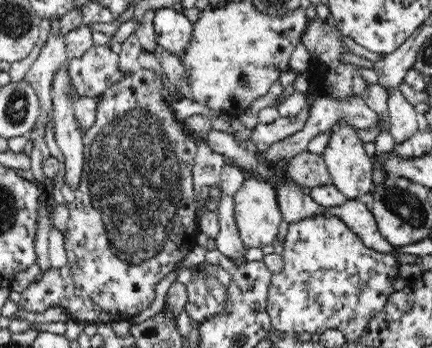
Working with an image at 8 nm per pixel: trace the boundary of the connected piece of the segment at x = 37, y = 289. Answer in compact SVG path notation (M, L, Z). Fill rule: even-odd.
M138 66L136 69L124 72L124 76L110 84L104 92L98 97L97 112L94 124L91 128L84 130L82 135L82 143L84 143L84 164L82 174L80 174L80 182L78 188L75 189L75 199L72 203L67 203L69 211L69 219L67 230L64 235L64 248L68 254L67 264L60 269L50 269L46 272L41 272L34 282L21 292L18 305L28 312L38 312L42 314L44 310L48 310L50 306L60 306L69 313L71 319L80 320L90 323L113 323L118 321L126 321L142 312L150 306L150 303L156 298L156 284L172 270L176 269L177 265L188 256L188 252L196 246L196 235L199 230L198 217L196 212L201 206L200 200L197 199L193 187L193 166L194 159L197 153L197 139L192 132L189 132L184 122L176 118L174 110L170 108L169 103L164 99L161 93L163 88L163 76L158 75L145 67Z

